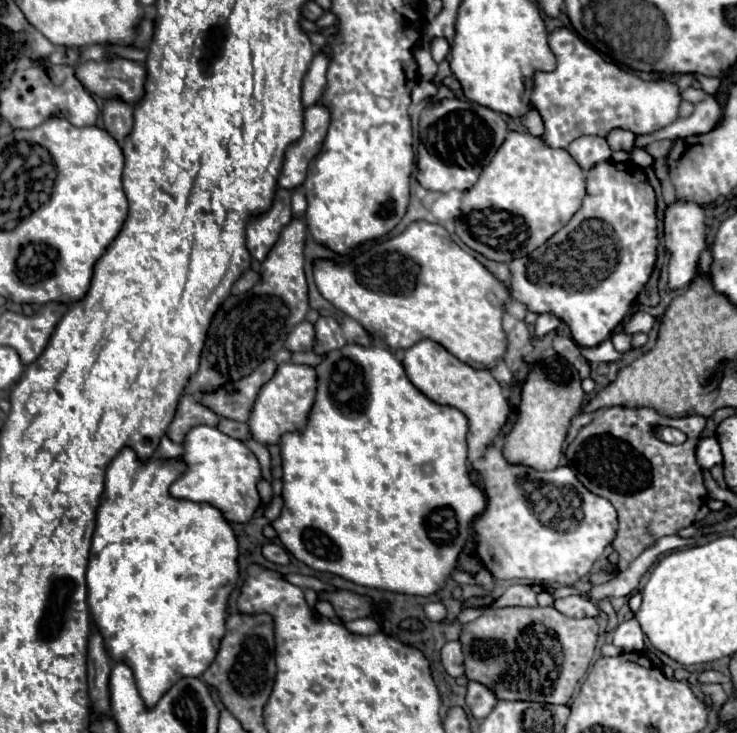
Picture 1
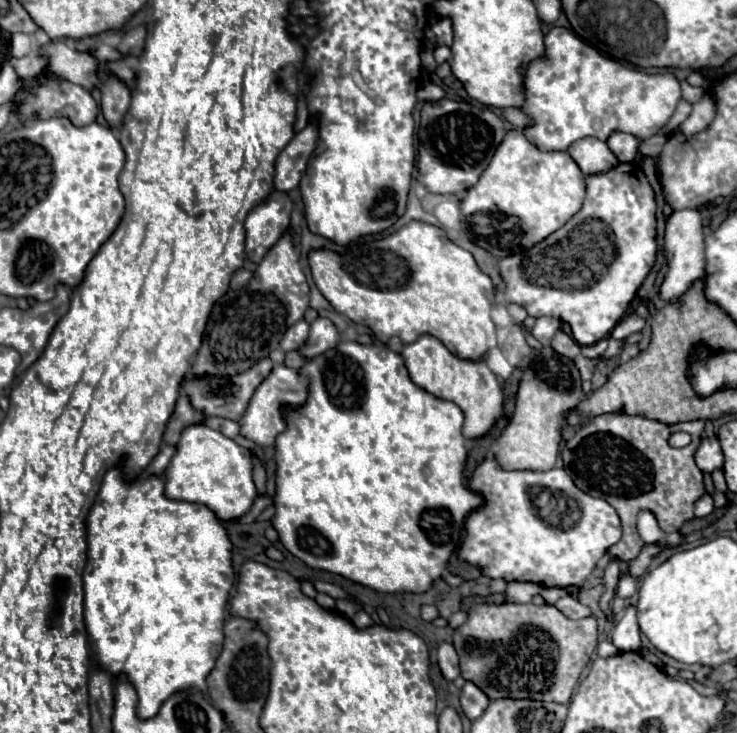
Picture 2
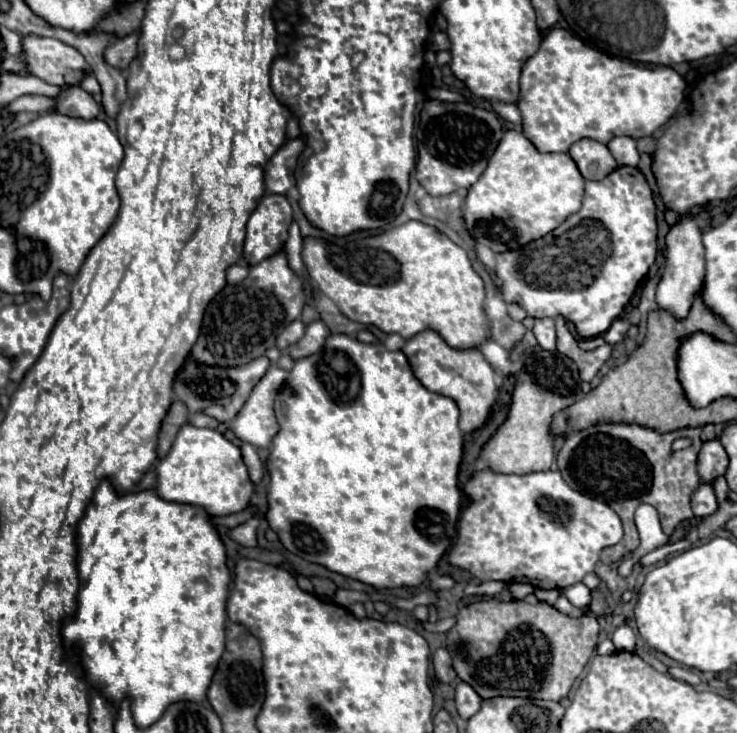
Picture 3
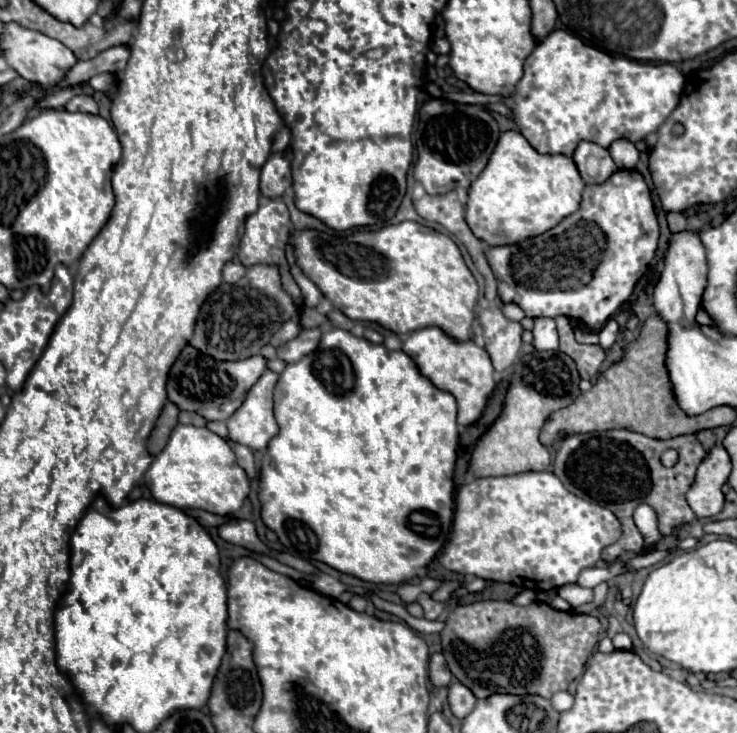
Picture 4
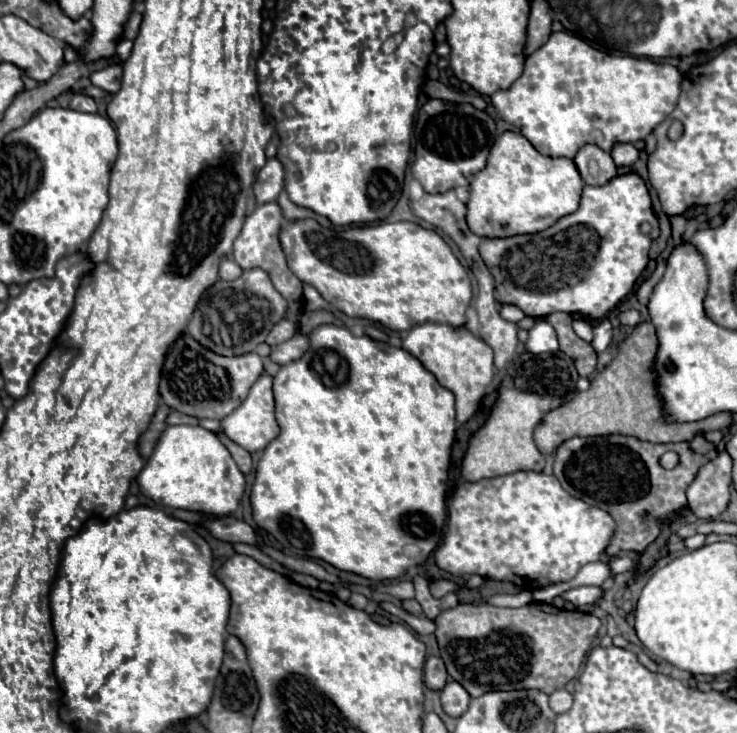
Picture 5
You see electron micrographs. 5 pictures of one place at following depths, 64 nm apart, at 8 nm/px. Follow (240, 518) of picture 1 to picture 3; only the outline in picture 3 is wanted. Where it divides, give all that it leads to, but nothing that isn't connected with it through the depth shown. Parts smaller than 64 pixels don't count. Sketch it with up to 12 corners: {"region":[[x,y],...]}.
{"region":[[180,428],[156,464],[160,498],[242,512],[254,492],[240,448]]}

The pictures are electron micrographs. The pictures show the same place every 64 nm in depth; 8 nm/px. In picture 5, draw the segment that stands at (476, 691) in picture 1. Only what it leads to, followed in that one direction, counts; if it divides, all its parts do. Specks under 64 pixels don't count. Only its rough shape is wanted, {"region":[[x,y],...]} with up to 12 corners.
{"region":[[458,684],[442,688],[442,708],[448,716],[462,716],[470,694]]}

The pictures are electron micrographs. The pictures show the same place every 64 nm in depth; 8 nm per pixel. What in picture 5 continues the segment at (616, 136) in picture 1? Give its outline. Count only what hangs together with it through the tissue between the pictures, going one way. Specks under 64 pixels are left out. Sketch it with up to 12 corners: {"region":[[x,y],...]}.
{"region":[[616,144],[610,154],[616,166],[638,160],[634,144]]}

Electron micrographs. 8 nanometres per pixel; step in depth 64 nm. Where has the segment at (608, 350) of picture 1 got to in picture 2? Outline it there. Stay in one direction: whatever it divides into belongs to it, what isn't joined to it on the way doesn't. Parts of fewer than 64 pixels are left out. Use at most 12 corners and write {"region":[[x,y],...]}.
{"region":[[608,340],[592,346],[582,346],[582,354],[588,358],[600,358],[608,348]]}

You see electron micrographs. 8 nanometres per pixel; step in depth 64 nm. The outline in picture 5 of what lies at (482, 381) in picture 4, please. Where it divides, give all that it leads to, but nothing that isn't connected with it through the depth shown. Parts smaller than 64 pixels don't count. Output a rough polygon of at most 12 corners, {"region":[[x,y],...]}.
{"region":[[414,326],[402,350],[456,396],[468,422],[494,378],[468,328]]}

